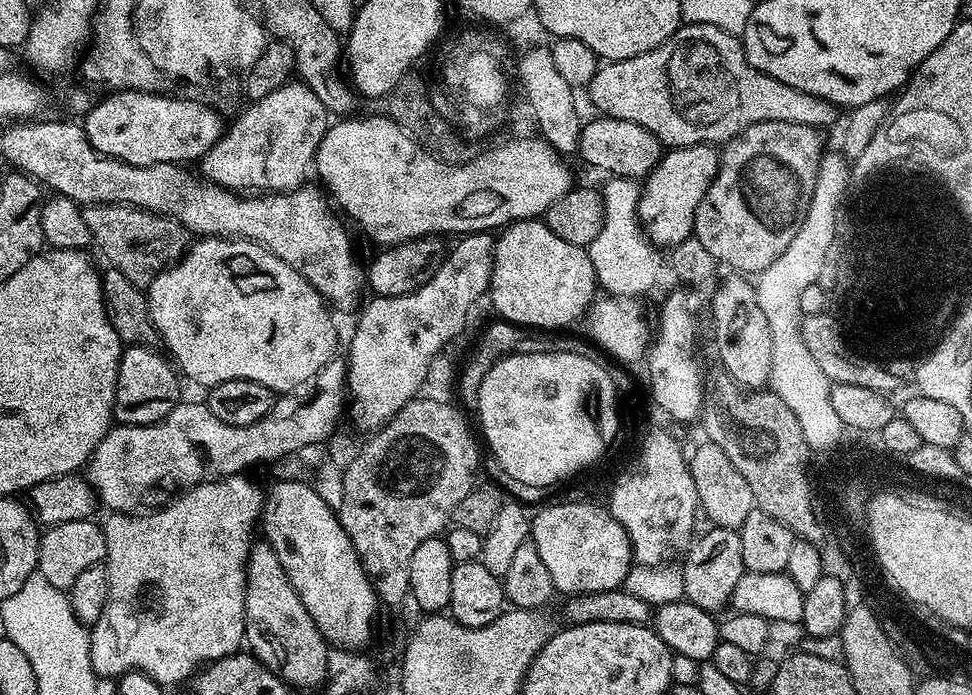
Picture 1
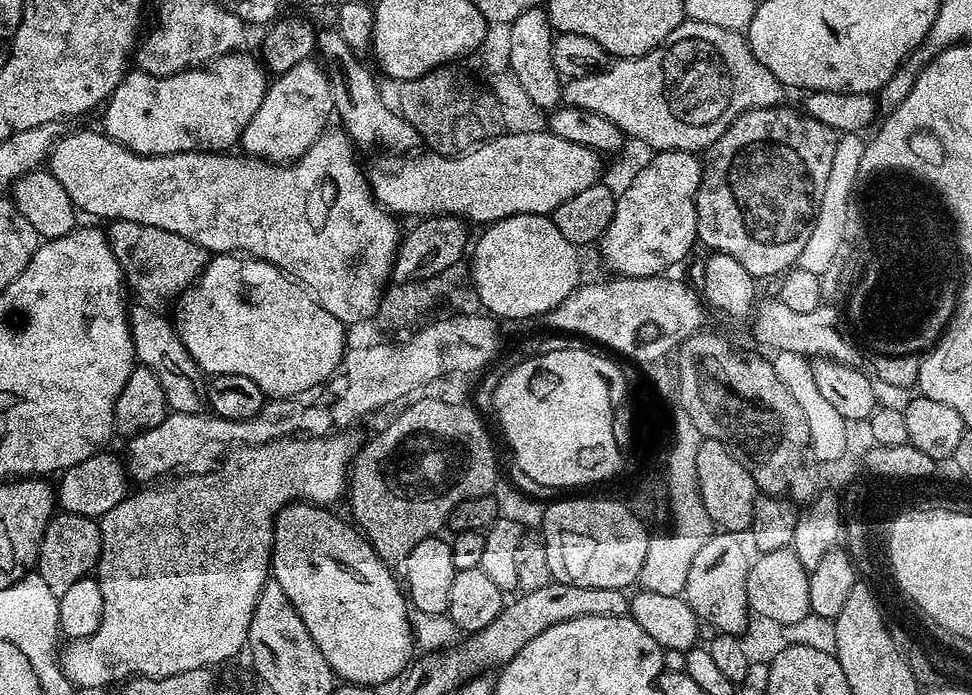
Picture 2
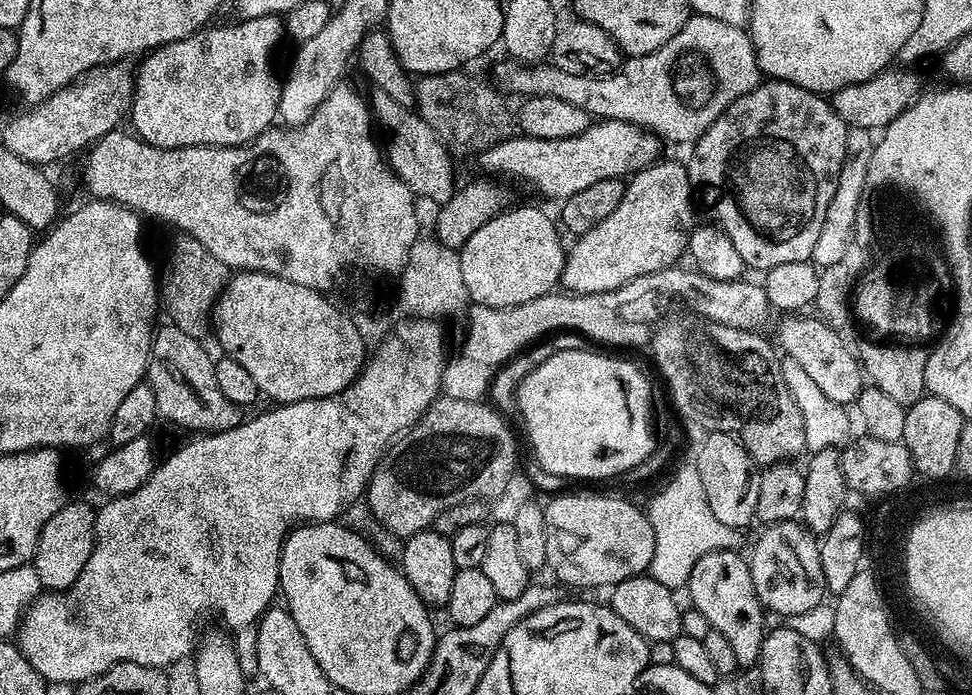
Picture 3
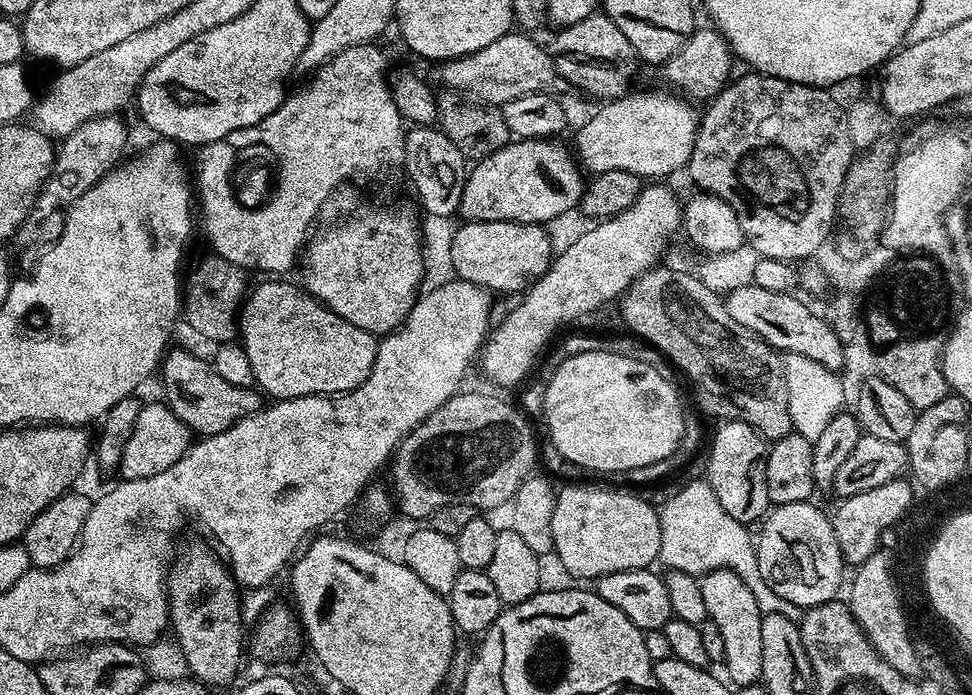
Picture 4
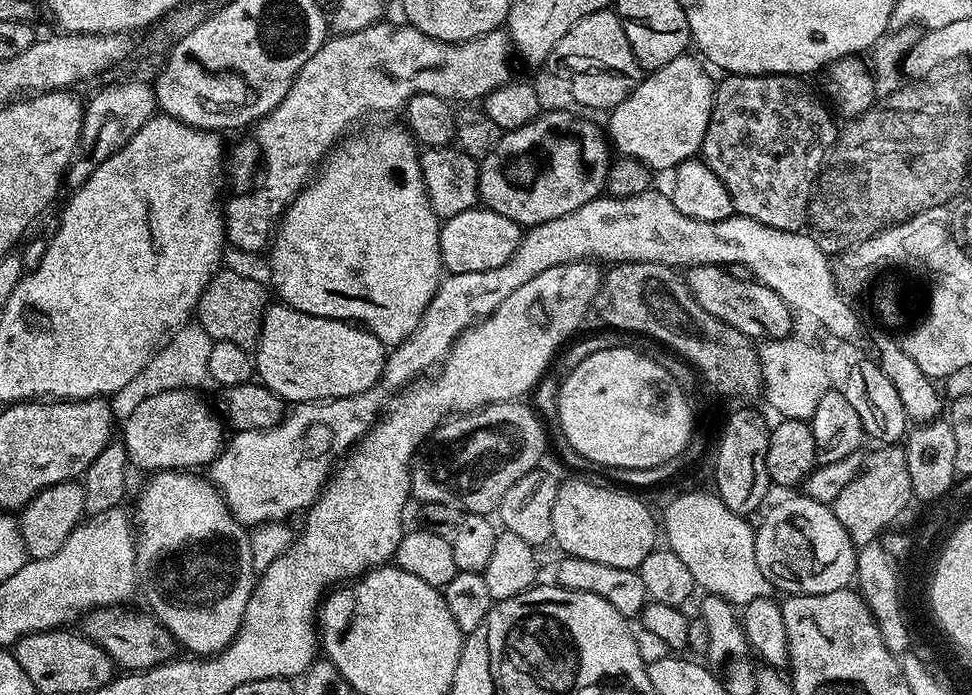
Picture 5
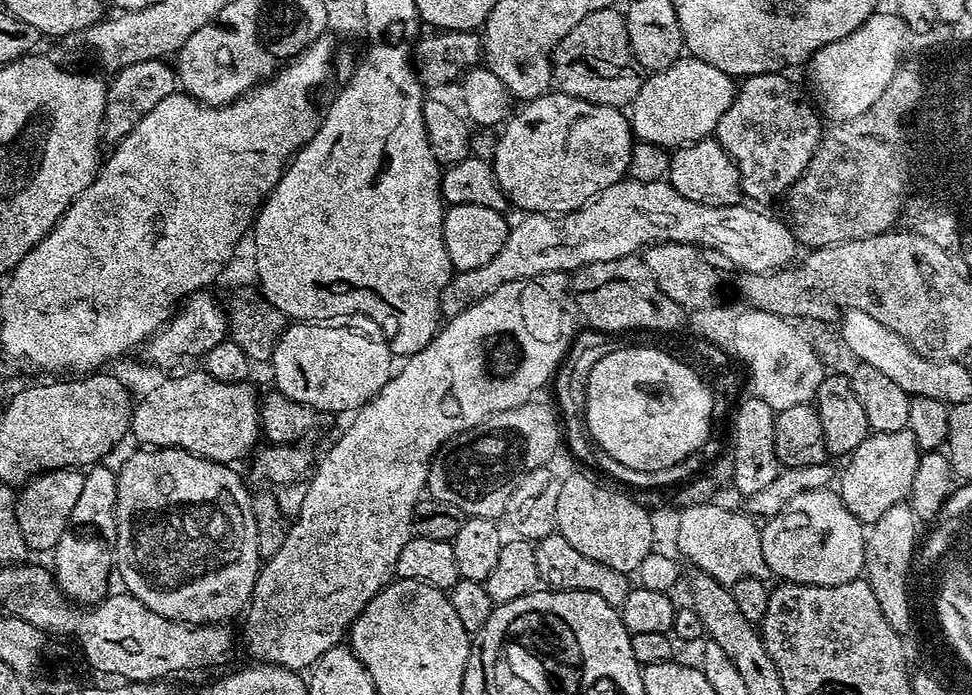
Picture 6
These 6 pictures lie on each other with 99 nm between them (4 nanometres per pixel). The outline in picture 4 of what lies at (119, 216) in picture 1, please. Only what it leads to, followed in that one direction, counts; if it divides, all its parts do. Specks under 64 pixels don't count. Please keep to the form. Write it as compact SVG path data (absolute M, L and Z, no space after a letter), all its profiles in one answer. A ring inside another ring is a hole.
M207 255L197 262L196 269L189 276L187 273L182 288L182 320L202 339L226 344L237 339L238 317L250 288L250 276L245 269L234 266L234 262L226 262L226 258Z

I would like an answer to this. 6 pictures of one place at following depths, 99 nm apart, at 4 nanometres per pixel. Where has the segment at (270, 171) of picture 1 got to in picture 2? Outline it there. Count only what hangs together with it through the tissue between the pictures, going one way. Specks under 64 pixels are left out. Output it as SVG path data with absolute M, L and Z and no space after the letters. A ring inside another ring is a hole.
M309 58L269 83L262 106L258 106L258 114L250 118L246 130L240 135L239 147L252 158L291 162L310 150L312 143L329 127L328 119L333 116L328 74L315 59Z

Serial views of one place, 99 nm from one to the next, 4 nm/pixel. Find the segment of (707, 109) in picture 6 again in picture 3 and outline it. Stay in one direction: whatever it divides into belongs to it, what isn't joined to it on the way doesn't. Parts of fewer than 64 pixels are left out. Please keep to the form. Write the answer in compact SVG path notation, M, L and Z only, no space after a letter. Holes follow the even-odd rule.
M601 120L592 122L576 137L565 140L513 135L481 152L478 163L488 171L485 173L493 177L509 176L512 180L521 180L526 187L549 196L555 202L563 202L578 194L578 190L586 190L586 186L593 182L602 182L606 178L628 178L643 168L649 168L661 159L660 147L660 137L647 128L621 120Z

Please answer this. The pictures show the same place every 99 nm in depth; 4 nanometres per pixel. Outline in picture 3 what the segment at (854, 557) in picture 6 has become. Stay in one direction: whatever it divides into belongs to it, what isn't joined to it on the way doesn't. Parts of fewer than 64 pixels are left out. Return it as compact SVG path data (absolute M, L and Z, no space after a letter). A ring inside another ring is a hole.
M796 520L770 524L763 531L764 536L757 538L750 555L754 590L761 604L768 612L783 616L814 610L814 606L818 606L826 596L817 537Z

